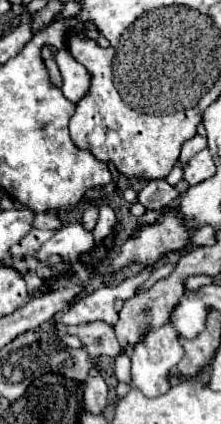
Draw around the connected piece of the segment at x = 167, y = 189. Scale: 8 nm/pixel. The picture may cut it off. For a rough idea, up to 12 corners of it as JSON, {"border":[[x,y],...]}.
{"border":[[164,179],[148,181],[138,193],[146,209],[174,203],[178,191]]}

